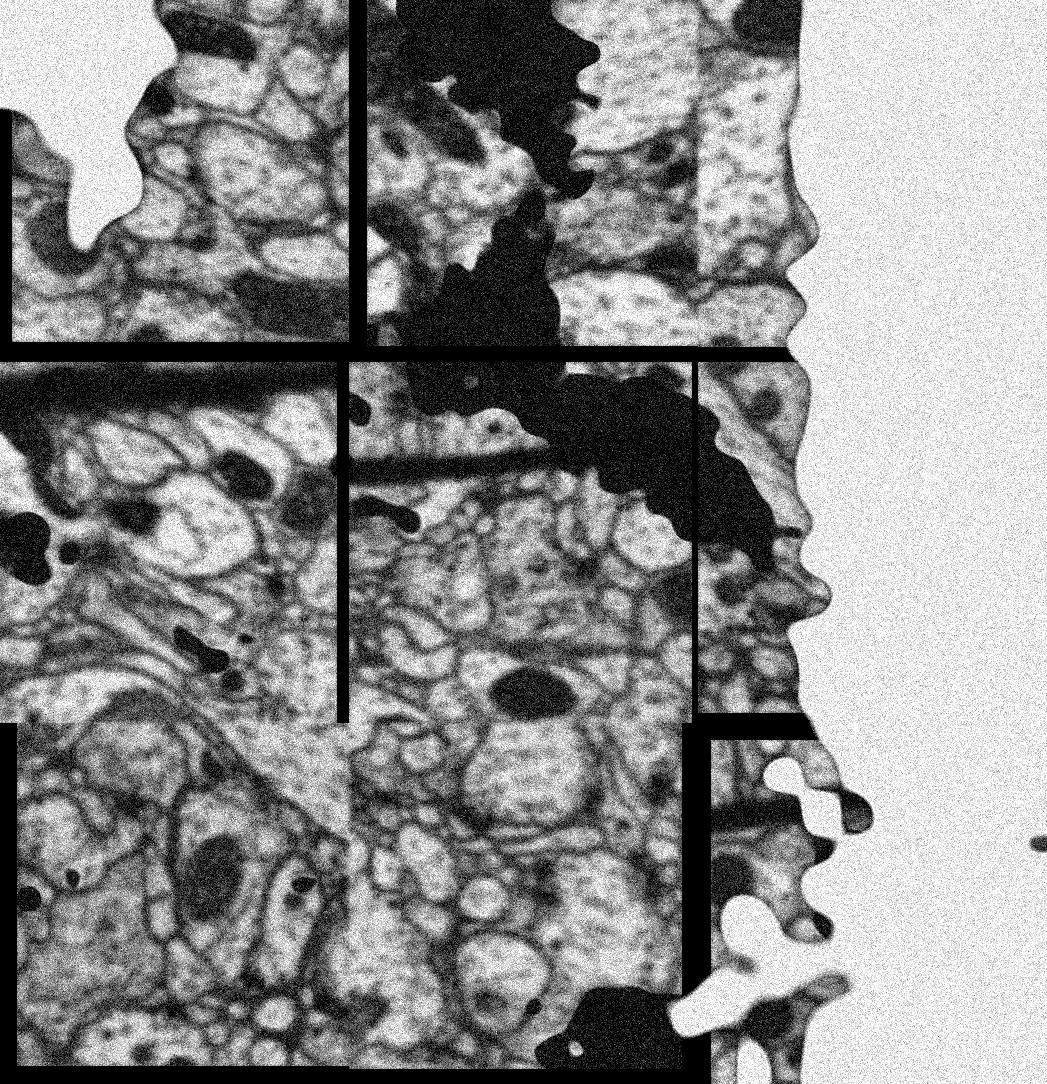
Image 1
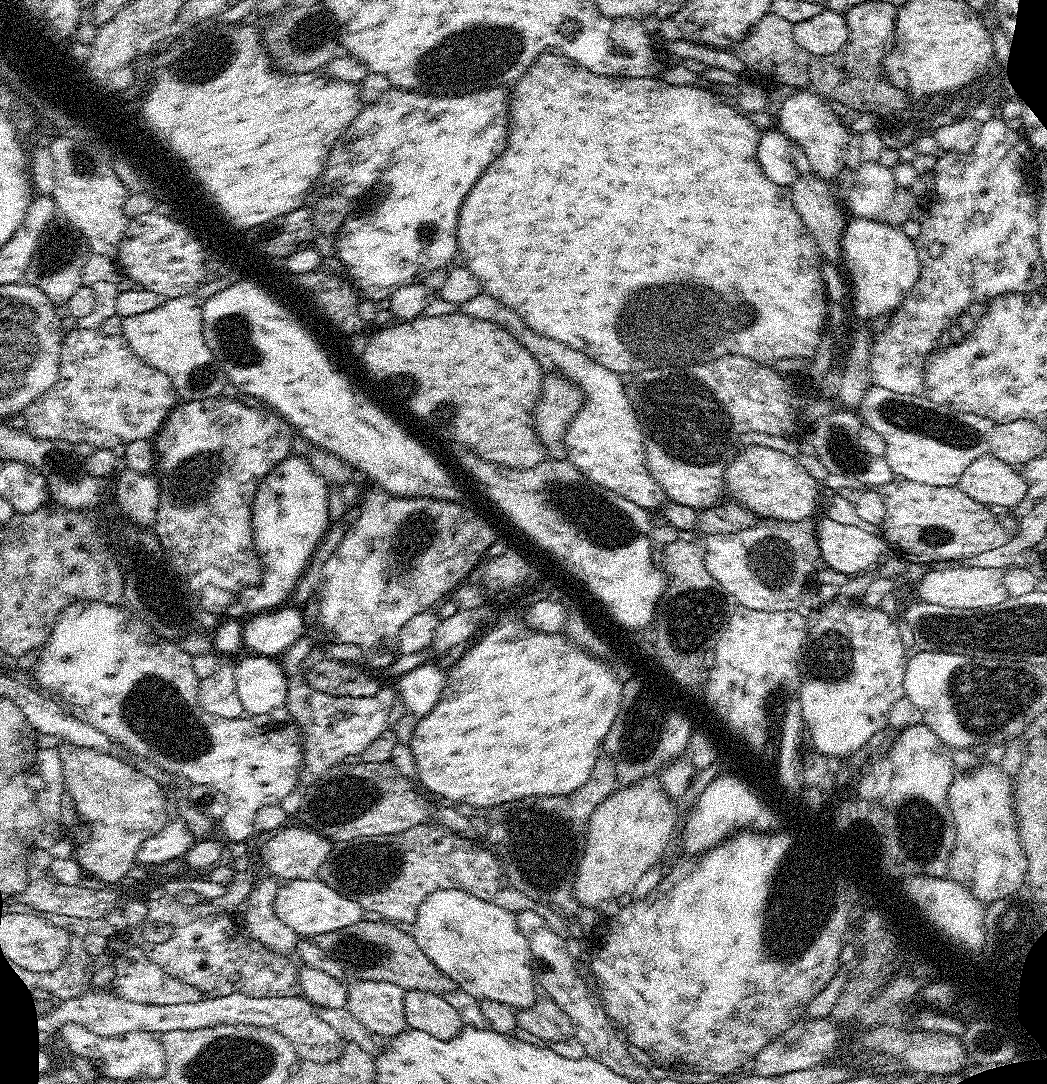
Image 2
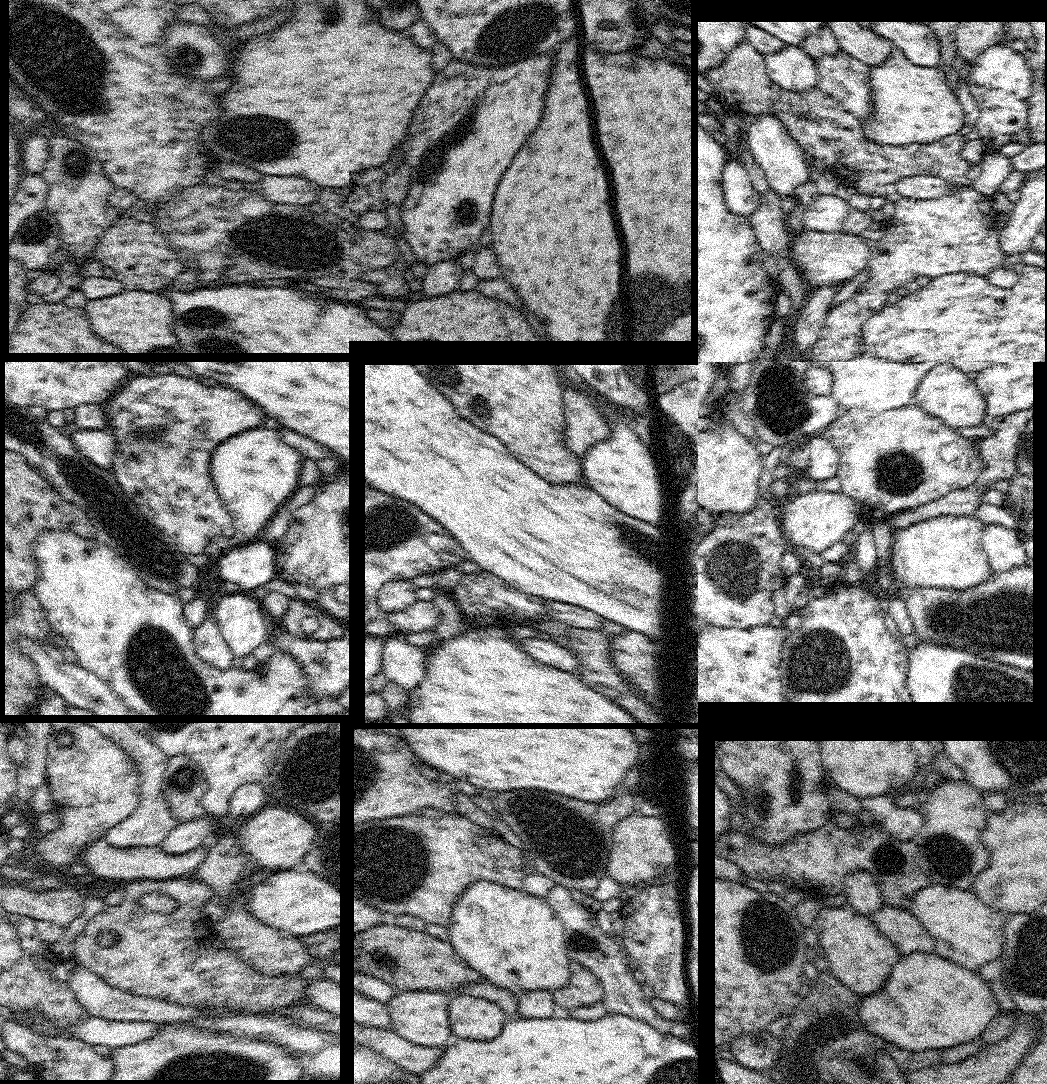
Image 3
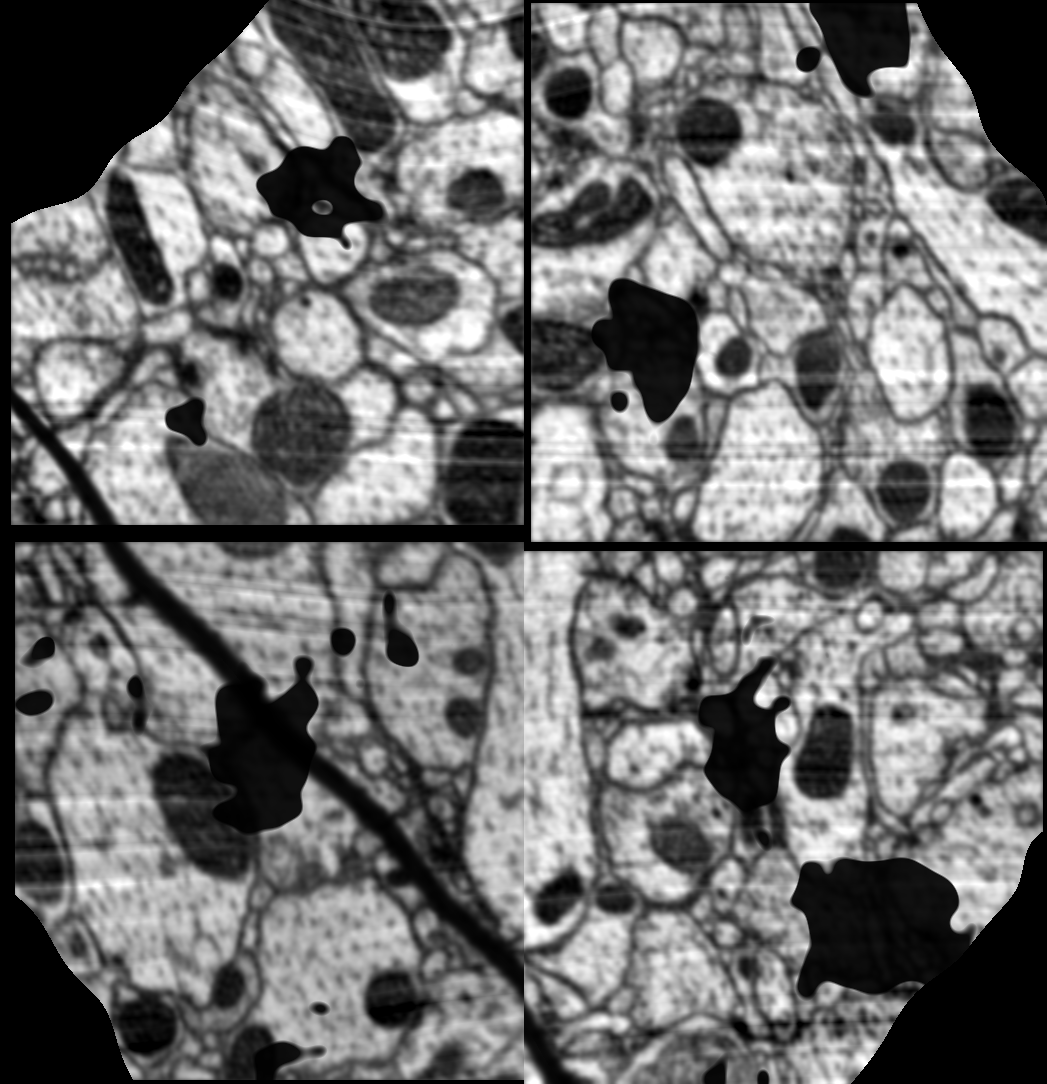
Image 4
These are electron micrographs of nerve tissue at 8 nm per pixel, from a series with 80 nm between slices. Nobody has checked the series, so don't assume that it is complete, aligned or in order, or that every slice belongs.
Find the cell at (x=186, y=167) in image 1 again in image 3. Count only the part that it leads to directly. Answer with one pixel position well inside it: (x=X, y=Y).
(x=824, y=464)

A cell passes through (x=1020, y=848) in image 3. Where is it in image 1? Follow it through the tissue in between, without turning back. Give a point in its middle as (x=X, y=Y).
(x=302, y=428)

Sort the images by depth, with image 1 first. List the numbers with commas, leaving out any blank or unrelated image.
1, 4, 2, 3

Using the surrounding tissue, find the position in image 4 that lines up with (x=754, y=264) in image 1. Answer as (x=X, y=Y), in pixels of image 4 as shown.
(x=379, y=749)

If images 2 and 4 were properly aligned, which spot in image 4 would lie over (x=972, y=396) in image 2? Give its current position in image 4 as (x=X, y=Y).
(x=84, y=221)

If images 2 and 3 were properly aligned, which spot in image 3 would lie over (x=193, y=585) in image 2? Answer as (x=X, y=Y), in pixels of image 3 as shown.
(x=165, y=530)

